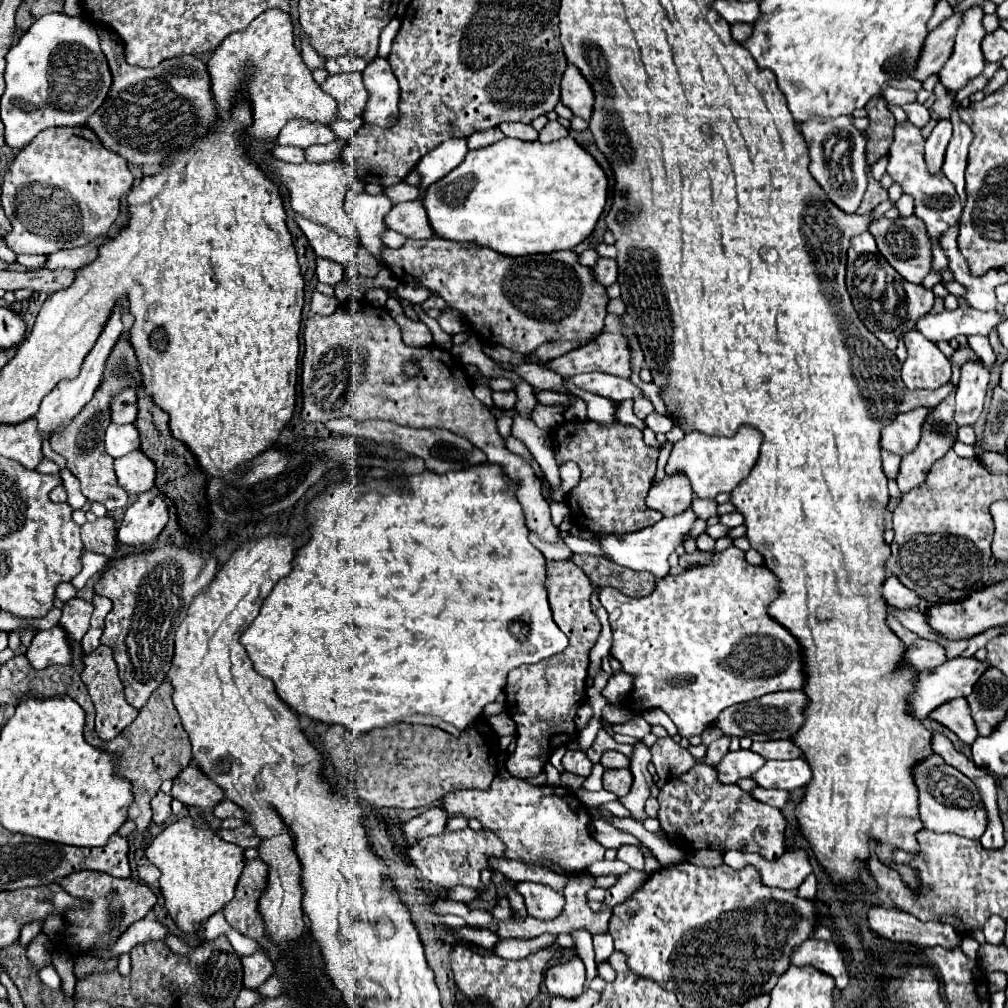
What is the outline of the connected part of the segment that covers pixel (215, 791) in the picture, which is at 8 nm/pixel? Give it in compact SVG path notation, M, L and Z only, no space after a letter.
M189 764L175 780L171 796L181 800L185 806L199 806L203 812L211 812L221 800L225 800L225 792L197 768L197 764Z

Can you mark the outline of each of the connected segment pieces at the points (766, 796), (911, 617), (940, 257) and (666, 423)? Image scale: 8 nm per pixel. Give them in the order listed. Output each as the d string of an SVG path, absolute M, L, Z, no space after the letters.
M755 788L751 794L753 794L757 800L761 800L761 802L765 802L765 804L771 804L771 806L775 806L775 808L783 808L783 806L787 804L787 800L789 800L789 792L785 792L785 790Z
M885 604L885 606L887 606L887 614L889 614L889 616L895 616L907 630L919 634L919 636L925 638L925 640L935 640L935 642L941 642L941 644L943 644L943 640L927 626L927 620L925 620L925 616L921 614L919 608L899 610L899 608L893 608L893 606L889 606L889 604Z
M941 236L933 240L931 246L933 246L933 272L943 274L945 270L949 270L949 258L945 256L945 250L941 248Z
M657 412L649 414L649 416L645 418L645 424L647 424L647 426L653 430L653 432L663 432L663 434L667 434L667 432L673 428L671 418L661 416L661 414L657 414Z

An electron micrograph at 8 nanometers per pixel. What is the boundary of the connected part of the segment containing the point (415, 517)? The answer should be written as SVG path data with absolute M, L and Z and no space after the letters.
M477 464L459 470L457 476L437 476L429 470L413 476L387 476L373 480L375 488L369 490L369 482L337 482L331 484L321 496L311 500L305 508L305 520L309 528L309 540L297 550L293 570L281 578L269 598L263 602L259 616L243 632L241 644L245 646L255 670L271 678L279 698L299 714L325 724L343 724L355 732L367 732L395 722L415 722L437 726L453 736L475 722L485 704L493 702L505 688L507 674L521 664L535 664L543 658L551 658L567 648L567 636L553 622L553 614L545 592L545 556L529 542L529 528L521 514L521 504L515 496L519 482L505 476L505 470L497 464Z

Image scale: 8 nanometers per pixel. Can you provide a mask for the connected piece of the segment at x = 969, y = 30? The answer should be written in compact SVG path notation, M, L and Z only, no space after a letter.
M973 6L963 14L953 54L939 72L941 84L951 94L957 94L963 86L967 86L967 82L979 76L985 66L985 58L981 54L981 40L985 38L985 30L981 26L983 10Z

